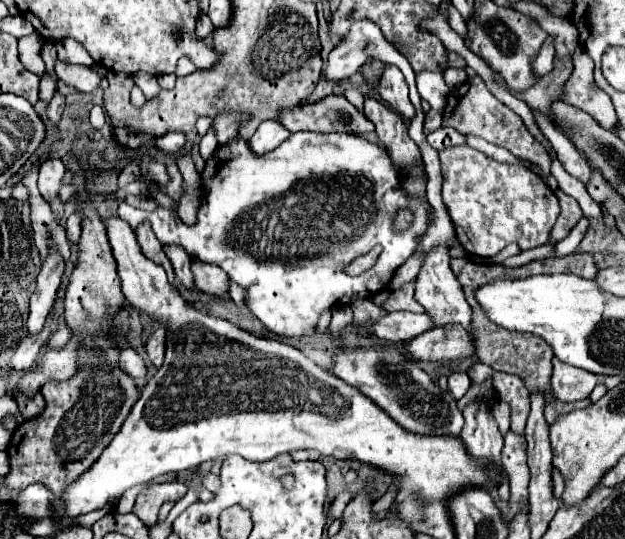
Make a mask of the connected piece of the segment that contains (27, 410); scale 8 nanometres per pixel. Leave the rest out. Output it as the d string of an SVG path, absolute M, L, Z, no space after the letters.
M22 395L22 397L16 397L16 401L18 401L18 407L20 407L20 411L22 411L22 415L26 419L32 419L38 413L42 413L44 411L44 405L46 405L46 401L44 401L42 395L36 395L34 399L28 399L28 397Z

